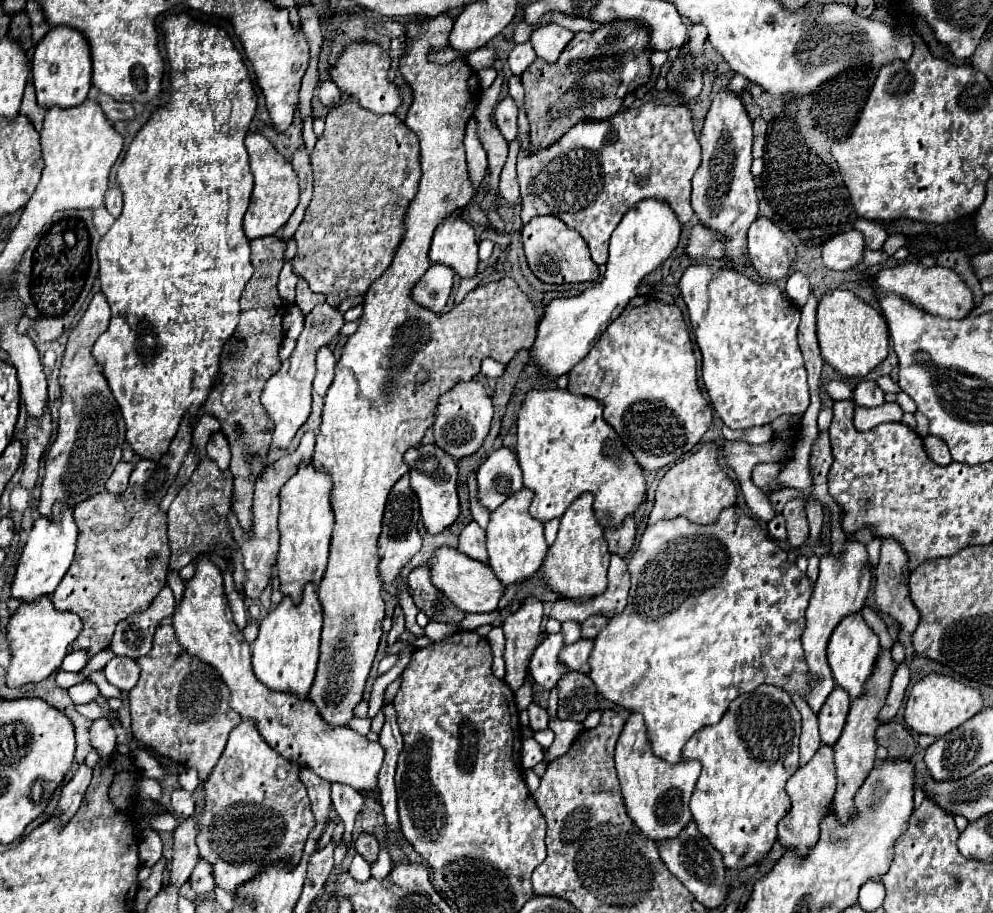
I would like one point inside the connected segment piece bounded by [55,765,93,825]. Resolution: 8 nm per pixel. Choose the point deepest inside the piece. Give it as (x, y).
(72, 795)

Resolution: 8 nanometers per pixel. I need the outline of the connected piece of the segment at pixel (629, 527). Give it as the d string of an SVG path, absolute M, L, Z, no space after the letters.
M627 517L623 527L617 529L615 533L605 533L605 541L607 541L611 553L625 557L633 549L633 543L635 543L635 521L633 521L633 517Z

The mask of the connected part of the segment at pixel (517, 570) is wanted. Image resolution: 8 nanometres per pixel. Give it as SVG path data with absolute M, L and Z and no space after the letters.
M523 487L503 505L491 513L487 525L487 549L489 549L489 567L503 585L513 585L529 579L537 573L543 557L547 553L547 543L543 537L543 523L535 521L529 515L529 505L533 501L533 491Z

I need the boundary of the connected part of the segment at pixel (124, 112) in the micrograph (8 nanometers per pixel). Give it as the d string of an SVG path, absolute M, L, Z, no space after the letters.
M99 93L99 95L97 95L97 101L99 101L103 113L107 115L107 119L113 121L113 123L115 123L115 121L131 121L131 119L135 119L135 115L137 115L131 103L115 101L115 99L109 97L109 95Z

